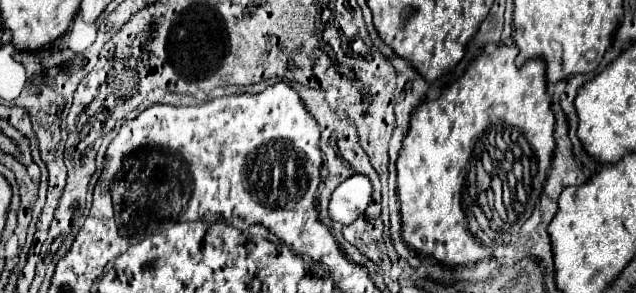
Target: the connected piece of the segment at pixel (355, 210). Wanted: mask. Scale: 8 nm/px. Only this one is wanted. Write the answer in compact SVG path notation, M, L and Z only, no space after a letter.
M353 175L345 179L329 199L329 217L335 223L353 223L371 203L371 183L365 175Z

